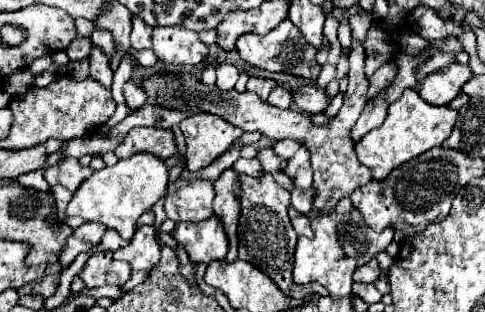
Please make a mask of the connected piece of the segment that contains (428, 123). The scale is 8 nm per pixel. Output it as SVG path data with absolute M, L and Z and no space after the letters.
M407 89L407 91L403 91L399 101L389 105L387 119L383 121L383 125L369 131L359 143L355 143L357 159L371 171L373 179L383 181L401 163L407 163L409 159L421 155L423 151L443 145L443 141L451 135L455 121L457 121L455 109L433 107L427 101L423 101L415 89Z

